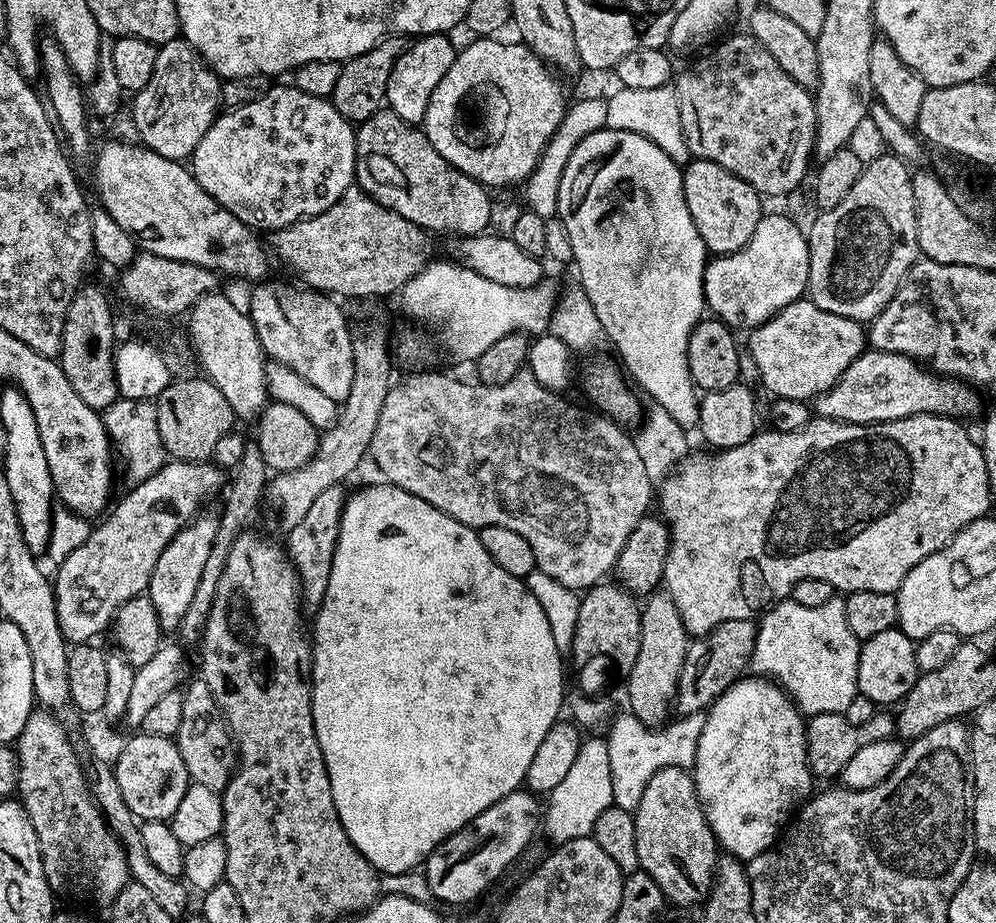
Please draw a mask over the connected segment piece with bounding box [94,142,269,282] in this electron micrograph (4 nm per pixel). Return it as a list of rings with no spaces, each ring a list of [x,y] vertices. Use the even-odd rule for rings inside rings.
[[[104,144],[96,158],[96,196],[139,247],[178,262],[208,268],[211,272],[241,276],[260,282],[268,272],[268,256],[255,231],[242,223],[192,177],[181,161],[162,158],[150,149],[133,144]]]

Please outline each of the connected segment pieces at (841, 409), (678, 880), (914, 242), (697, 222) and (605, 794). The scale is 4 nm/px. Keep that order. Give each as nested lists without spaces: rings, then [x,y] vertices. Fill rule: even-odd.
[[[866,350],[838,378],[830,390],[815,397],[817,417],[841,420],[847,424],[881,424],[907,416],[951,416],[965,418],[980,408],[980,396],[975,387],[951,376],[939,375],[908,356],[897,352]]]
[[[678,766],[658,770],[646,782],[634,815],[640,868],[658,882],[665,901],[669,905],[699,905],[707,900],[716,874],[718,845],[700,808],[693,773]]]
[[[883,155],[869,159],[850,194],[838,206],[823,209],[820,217],[806,228],[810,254],[807,295],[822,310],[861,322],[872,321],[888,305],[920,256],[912,172],[900,157]]]
[[[693,159],[683,165],[682,171],[684,174],[686,206],[690,210],[690,218],[694,218],[694,226],[698,226],[698,234],[702,238],[704,247],[712,254],[742,250],[742,246],[746,246],[746,242],[750,242],[750,234],[754,234],[754,226],[758,226],[762,215],[760,193],[754,191],[746,182],[742,182],[742,178],[730,174],[730,170],[718,166],[718,162]]]
[[[587,737],[581,741],[569,773],[548,793],[546,800],[548,802],[545,814],[544,811],[542,814],[542,828],[543,831],[545,828],[551,843],[565,844],[574,838],[591,835],[599,814],[613,805],[609,748],[605,737]]]

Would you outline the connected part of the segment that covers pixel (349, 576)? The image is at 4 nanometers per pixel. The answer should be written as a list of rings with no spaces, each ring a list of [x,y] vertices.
[[[379,483],[372,484],[369,488],[364,488],[361,492],[354,493],[353,496],[351,493],[344,502],[342,518],[340,519],[340,533],[334,550],[334,562],[330,566],[330,582],[326,586],[326,594],[320,604],[320,609],[314,613],[316,625],[313,628],[311,625],[310,628],[312,642],[312,717],[314,718],[314,734],[318,738],[318,746],[322,750],[322,758],[326,762],[326,770],[330,778],[330,790],[334,794],[334,806],[338,810],[338,818],[342,822],[350,842],[354,842],[356,849],[373,864],[377,872],[386,875],[398,875],[403,872],[411,872],[417,866],[423,865],[428,855],[442,841],[450,838],[450,834],[454,834],[459,828],[466,826],[474,818],[478,818],[478,814],[482,814],[482,810],[486,810],[494,802],[506,798],[506,794],[517,791],[527,781],[530,762],[534,759],[534,750],[538,750],[539,744],[542,743],[542,738],[546,738],[546,734],[561,719],[560,708],[562,712],[566,704],[566,687],[564,688],[565,657],[554,644],[553,635],[550,632],[550,624],[546,620],[545,611],[538,604],[538,599],[534,598],[534,594],[530,592],[521,577],[514,574],[506,574],[506,570],[502,570],[502,566],[498,566],[494,562],[494,558],[490,558],[490,554],[486,554],[486,546],[482,546],[480,533],[477,529],[469,528],[467,524],[458,522],[450,514],[430,506],[430,502],[426,502],[406,490],[402,490],[396,484]]]

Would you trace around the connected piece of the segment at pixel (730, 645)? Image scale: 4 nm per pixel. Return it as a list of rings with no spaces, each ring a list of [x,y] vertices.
[[[755,619],[722,622],[705,636],[695,637],[689,643],[686,662],[682,662],[682,674],[674,697],[674,708],[675,711],[677,708],[680,716],[694,716],[711,708],[713,702],[731,684],[745,675],[752,659],[757,627]]]

